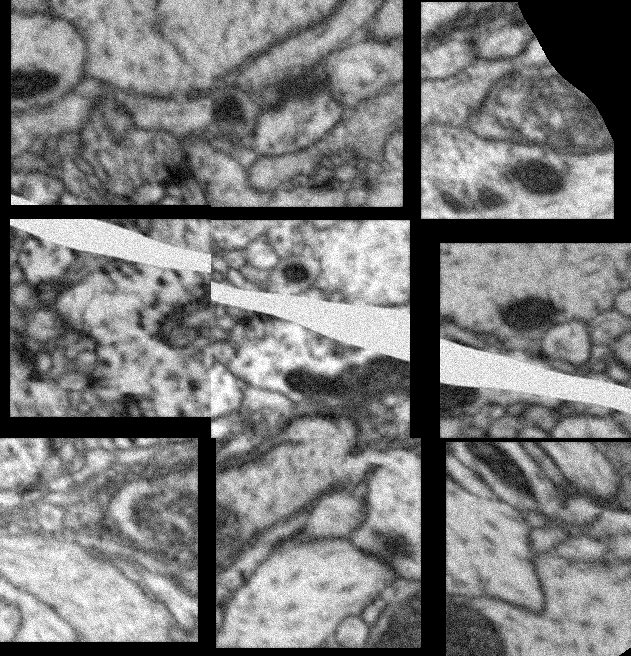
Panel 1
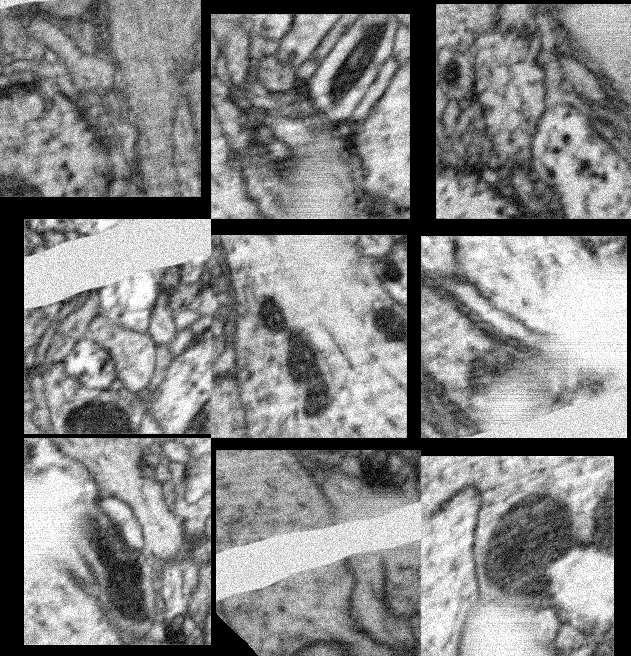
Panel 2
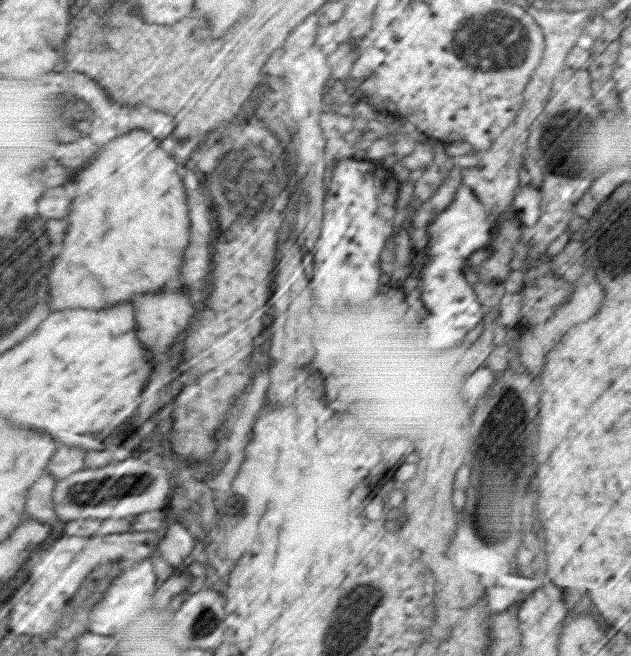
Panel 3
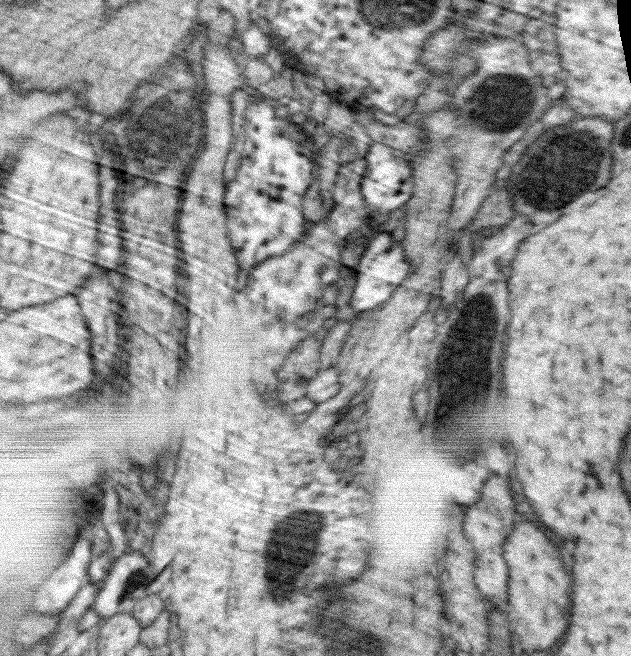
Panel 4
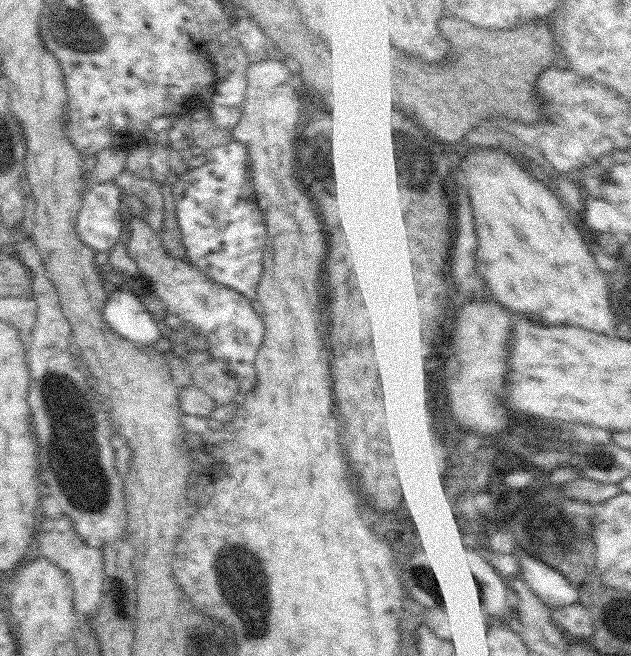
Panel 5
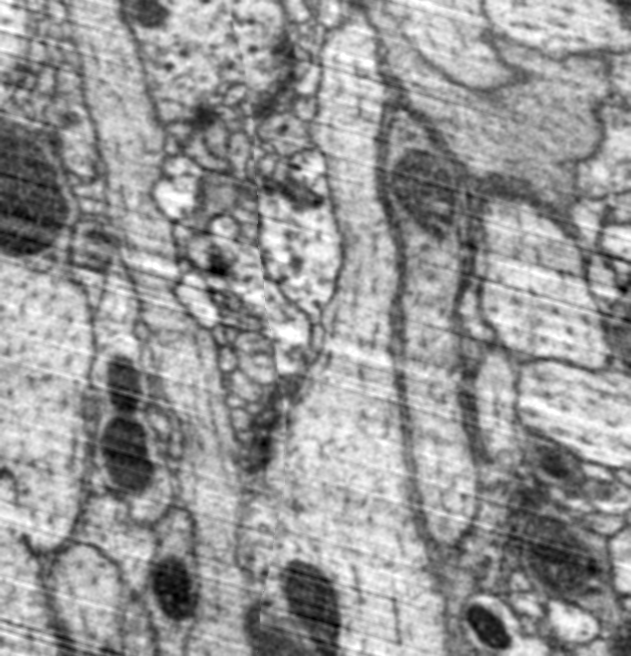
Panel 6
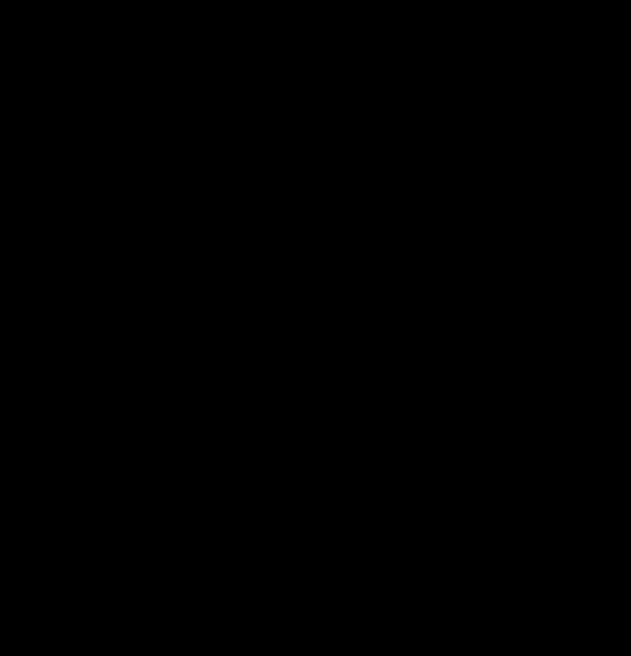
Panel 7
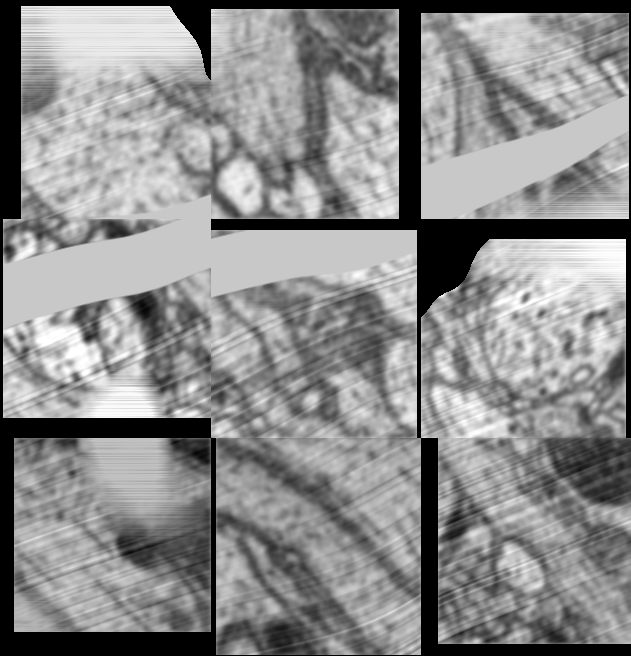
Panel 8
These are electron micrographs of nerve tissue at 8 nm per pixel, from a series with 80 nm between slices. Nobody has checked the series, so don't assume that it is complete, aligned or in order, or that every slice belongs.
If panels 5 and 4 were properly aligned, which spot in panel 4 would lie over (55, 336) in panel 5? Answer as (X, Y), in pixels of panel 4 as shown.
(448, 281)

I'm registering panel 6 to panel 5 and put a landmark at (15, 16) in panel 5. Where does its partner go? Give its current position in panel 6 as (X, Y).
(90, 0)

